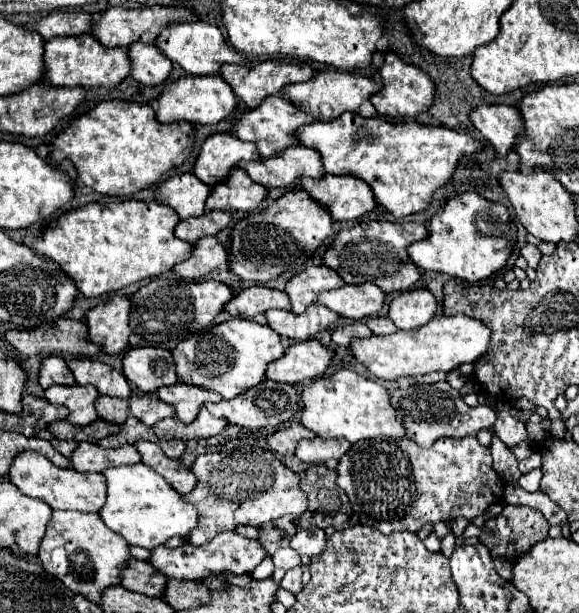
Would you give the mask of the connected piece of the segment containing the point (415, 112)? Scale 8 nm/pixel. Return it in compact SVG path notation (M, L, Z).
M392 51L384 55L384 65L380 67L380 77L384 81L384 89L382 89L382 93L376 93L374 97L370 97L370 101L376 107L376 111L384 117L390 117L390 119L416 119L420 113L426 113L432 107L434 99L436 99L434 81L422 69L418 69L414 65L406 65Z

